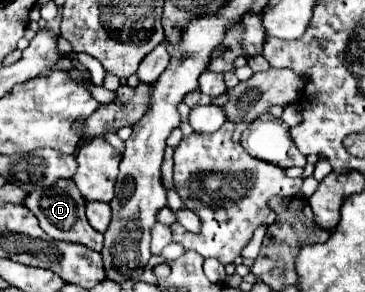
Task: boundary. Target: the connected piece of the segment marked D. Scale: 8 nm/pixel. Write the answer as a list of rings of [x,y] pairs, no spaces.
[[[56,180],[52,186],[44,190],[32,190],[24,198],[24,206],[40,220],[40,228],[52,238],[52,240],[64,240],[64,242],[78,242],[84,244],[96,252],[102,252],[104,248],[104,236],[98,234],[86,220],[84,208],[86,202],[80,196],[80,190],[76,190],[76,184],[72,180]]]

